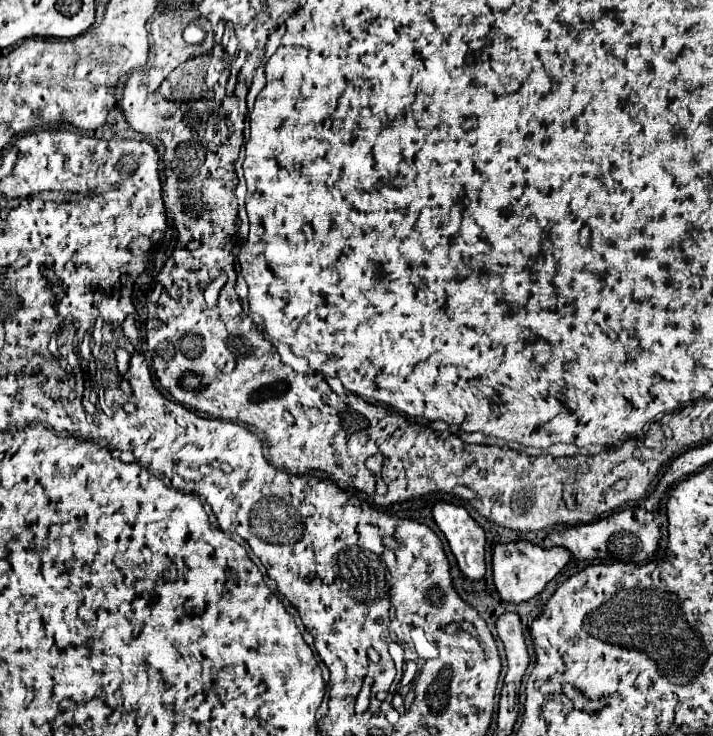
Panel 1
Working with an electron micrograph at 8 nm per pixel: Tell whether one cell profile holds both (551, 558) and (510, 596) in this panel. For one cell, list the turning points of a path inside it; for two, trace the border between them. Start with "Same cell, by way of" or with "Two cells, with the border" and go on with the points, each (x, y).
Same cell, by way of (532, 581)

